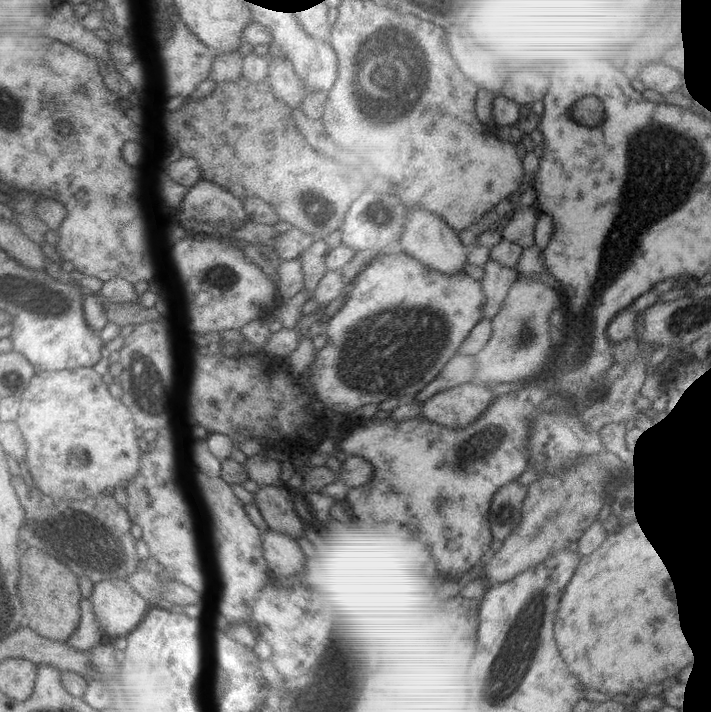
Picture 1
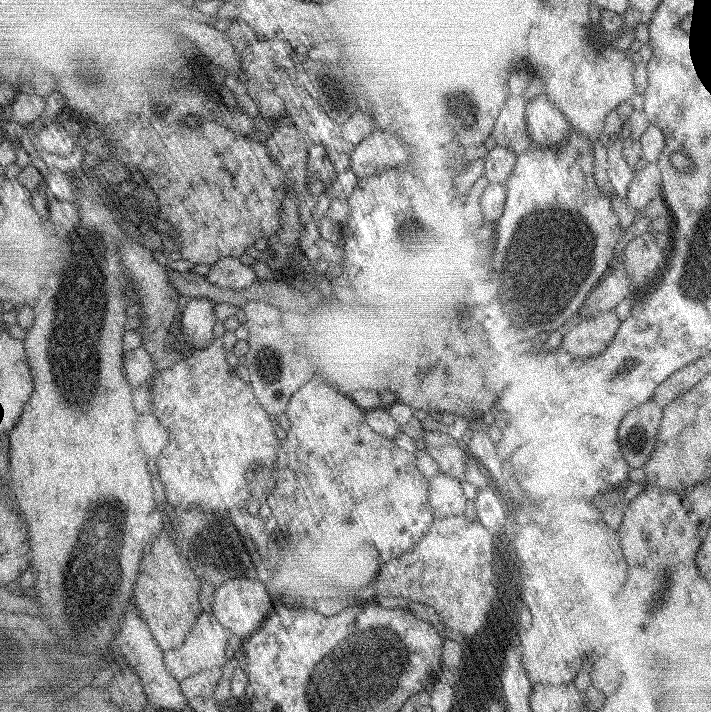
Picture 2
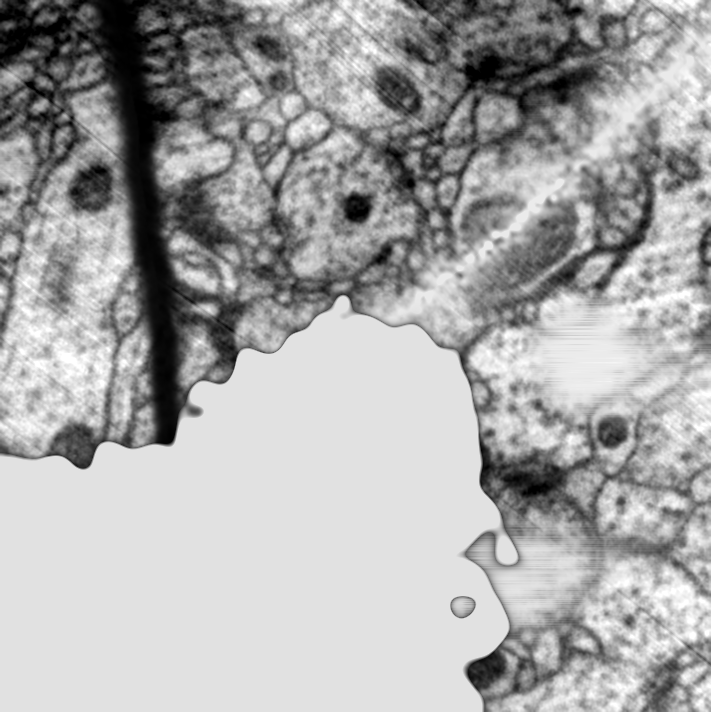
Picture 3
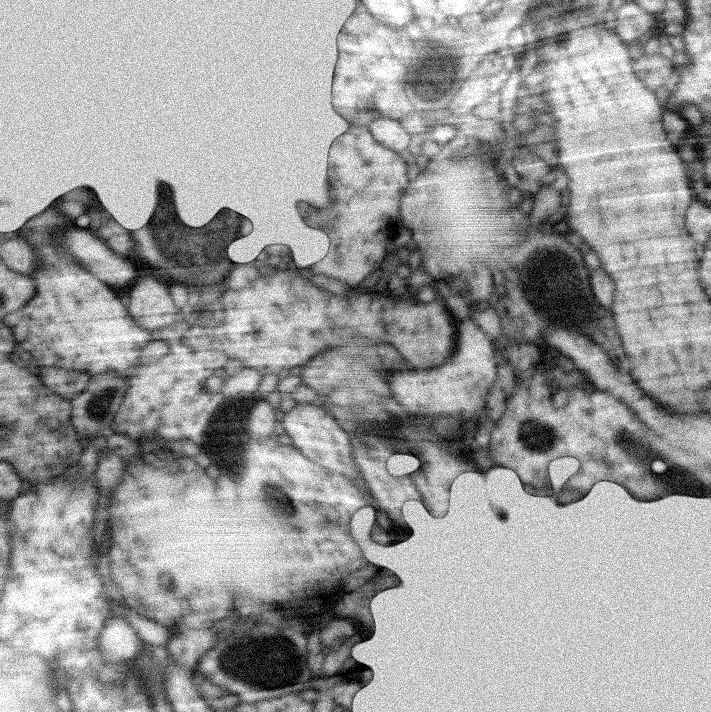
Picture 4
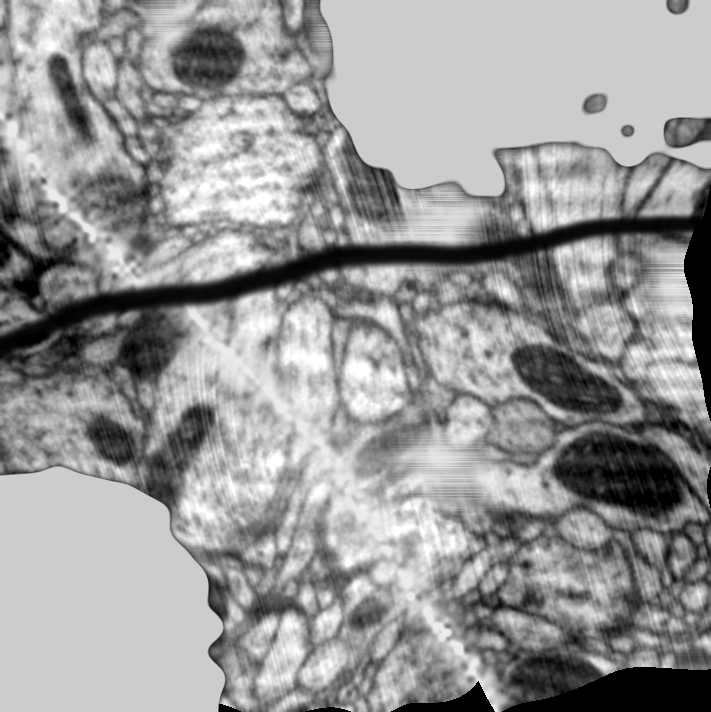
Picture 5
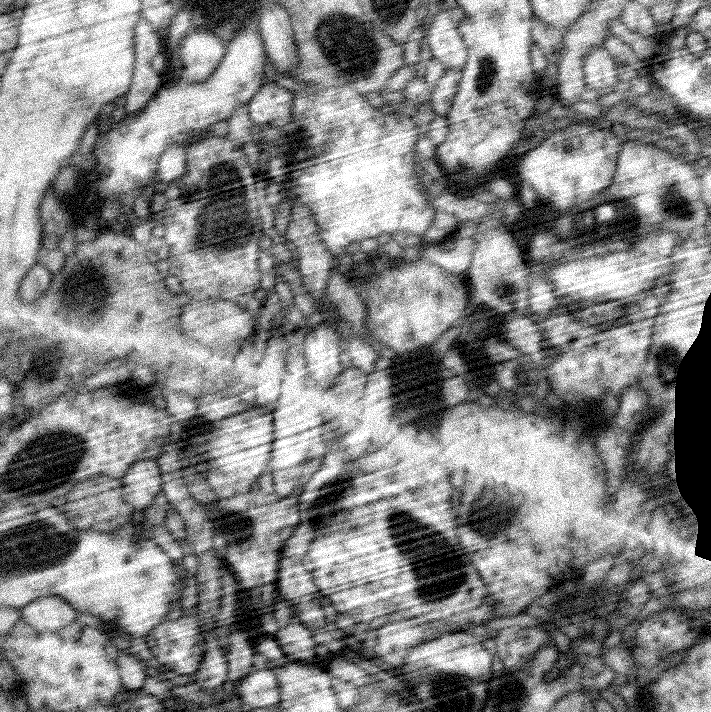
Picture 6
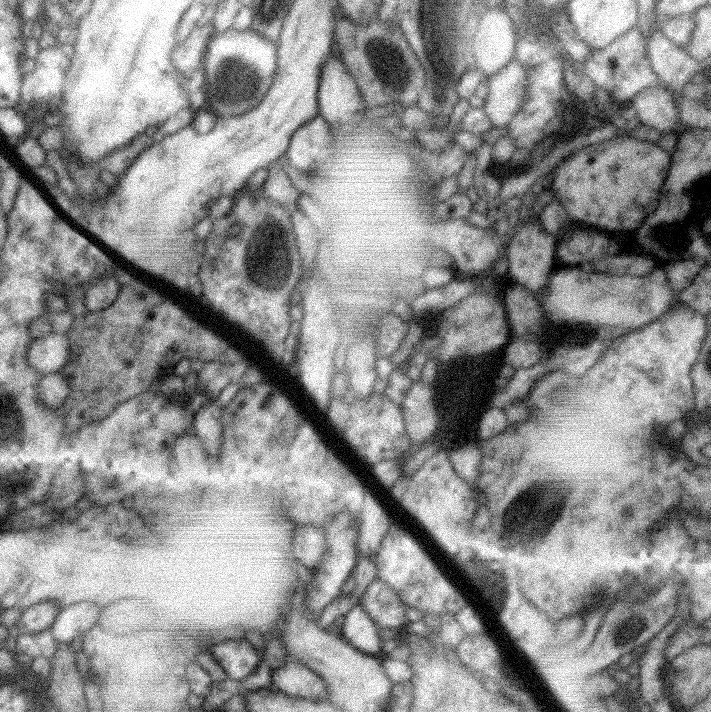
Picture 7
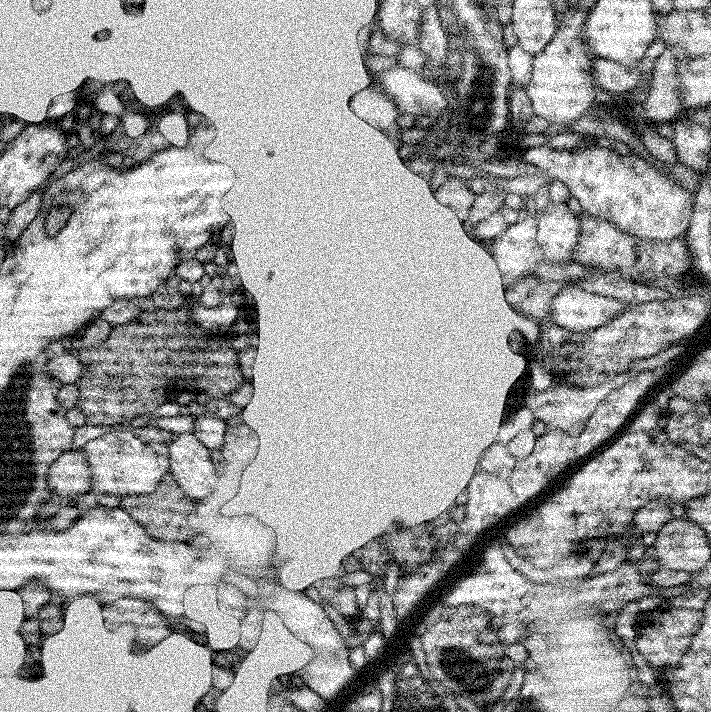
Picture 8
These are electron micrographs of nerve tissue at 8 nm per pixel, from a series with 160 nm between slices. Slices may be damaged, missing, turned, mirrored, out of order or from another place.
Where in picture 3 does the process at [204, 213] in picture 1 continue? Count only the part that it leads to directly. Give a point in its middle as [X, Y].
[312, 128]

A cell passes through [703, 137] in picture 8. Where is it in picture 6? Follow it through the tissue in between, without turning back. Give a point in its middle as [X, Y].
[601, 72]

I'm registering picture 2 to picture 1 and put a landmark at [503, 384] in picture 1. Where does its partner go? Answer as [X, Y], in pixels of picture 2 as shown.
[636, 313]

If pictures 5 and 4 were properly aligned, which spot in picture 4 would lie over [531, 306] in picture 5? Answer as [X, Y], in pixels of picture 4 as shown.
[619, 381]

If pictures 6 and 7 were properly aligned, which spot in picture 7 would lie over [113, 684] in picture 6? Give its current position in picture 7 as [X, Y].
[179, 689]

